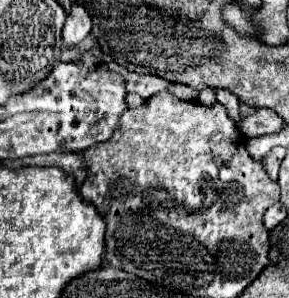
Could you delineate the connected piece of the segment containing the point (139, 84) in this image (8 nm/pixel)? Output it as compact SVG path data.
M109 61L107 67L115 73L119 73L123 79L125 79L125 87L129 93L137 93L141 95L143 99L149 99L153 95L157 95L159 91L163 91L169 81L161 79L161 77L155 77L155 75L139 75L139 73L131 73L127 69L123 69L121 65L117 65L115 61Z

